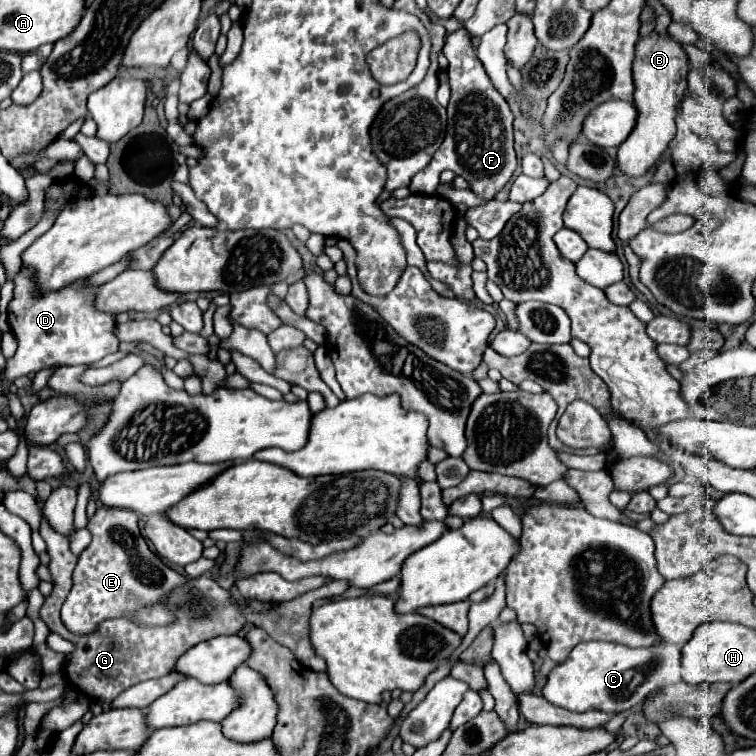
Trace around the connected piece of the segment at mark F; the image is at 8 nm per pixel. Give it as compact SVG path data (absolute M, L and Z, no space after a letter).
M466 29L450 33L446 37L442 53L450 63L448 77L452 99L448 105L448 129L432 161L426 165L426 169L412 177L410 191L432 195L440 183L440 173L444 169L450 169L456 175L464 177L470 183L470 189L476 189L476 195L480 199L490 201L510 181L518 165L512 137L512 111L508 103L502 101L502 95L496 89L492 89L484 65L476 57L472 35Z

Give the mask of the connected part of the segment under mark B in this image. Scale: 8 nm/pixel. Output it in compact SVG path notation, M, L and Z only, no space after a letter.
M650 33L646 39L640 39L636 45L634 57L634 105L638 111L638 119L628 139L618 147L616 167L628 177L642 177L646 171L662 157L674 139L676 125L674 117L678 113L678 101L682 101L682 93L688 89L688 57L682 53L682 45L672 37L660 37Z

